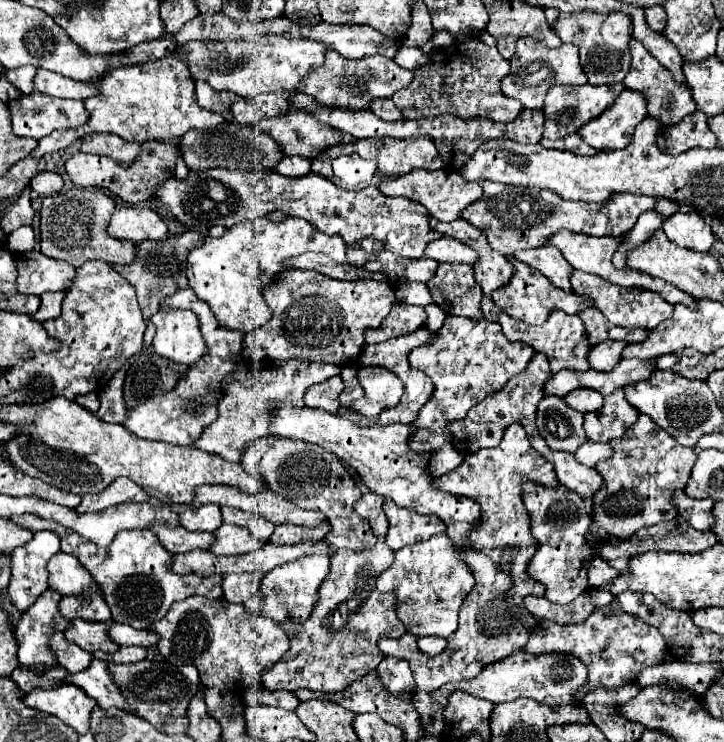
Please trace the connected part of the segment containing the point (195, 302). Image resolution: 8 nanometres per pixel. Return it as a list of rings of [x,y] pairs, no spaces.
[[[183,288],[181,292],[175,292],[173,296],[165,298],[160,303],[161,308],[193,310],[199,318],[199,330],[205,338],[207,352],[201,360],[197,360],[197,364],[193,364],[193,368],[187,368],[187,372],[177,380],[173,392],[153,396],[141,406],[133,408],[129,412],[125,428],[137,434],[139,438],[161,440],[179,446],[193,446],[195,440],[201,436],[201,432],[217,418],[217,396],[221,394],[221,384],[225,384],[225,380],[229,380],[229,376],[237,368],[237,358],[243,348],[243,334],[237,330],[221,328],[211,308],[191,288]]]

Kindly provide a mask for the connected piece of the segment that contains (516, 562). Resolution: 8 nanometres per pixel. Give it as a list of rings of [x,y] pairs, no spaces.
[[[513,424],[505,430],[499,446],[467,454],[461,466],[441,478],[435,478],[435,488],[443,488],[451,494],[469,496],[481,504],[481,524],[471,532],[467,546],[487,554],[493,562],[501,562],[501,570],[509,572],[515,578],[515,588],[509,592],[509,596],[517,604],[523,604],[525,596],[543,596],[545,592],[545,586],[533,580],[525,570],[525,564],[529,564],[529,556],[533,556],[533,548],[537,548],[537,544],[533,544],[533,536],[529,536],[529,514],[525,512],[523,504],[521,484],[527,480],[551,488],[559,484],[553,462],[545,460],[535,448],[531,448],[525,428],[521,428],[519,424]]]

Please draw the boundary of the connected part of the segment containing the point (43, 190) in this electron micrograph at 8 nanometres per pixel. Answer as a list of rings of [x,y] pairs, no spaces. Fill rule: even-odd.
[[[43,170],[43,172],[39,172],[39,174],[29,182],[29,186],[31,186],[31,190],[33,190],[37,196],[43,198],[43,196],[53,196],[53,194],[57,194],[57,192],[63,188],[63,180],[61,180],[59,174]]]

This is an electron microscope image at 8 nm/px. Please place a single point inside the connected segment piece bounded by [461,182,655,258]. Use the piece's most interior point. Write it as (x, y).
(513, 219)

